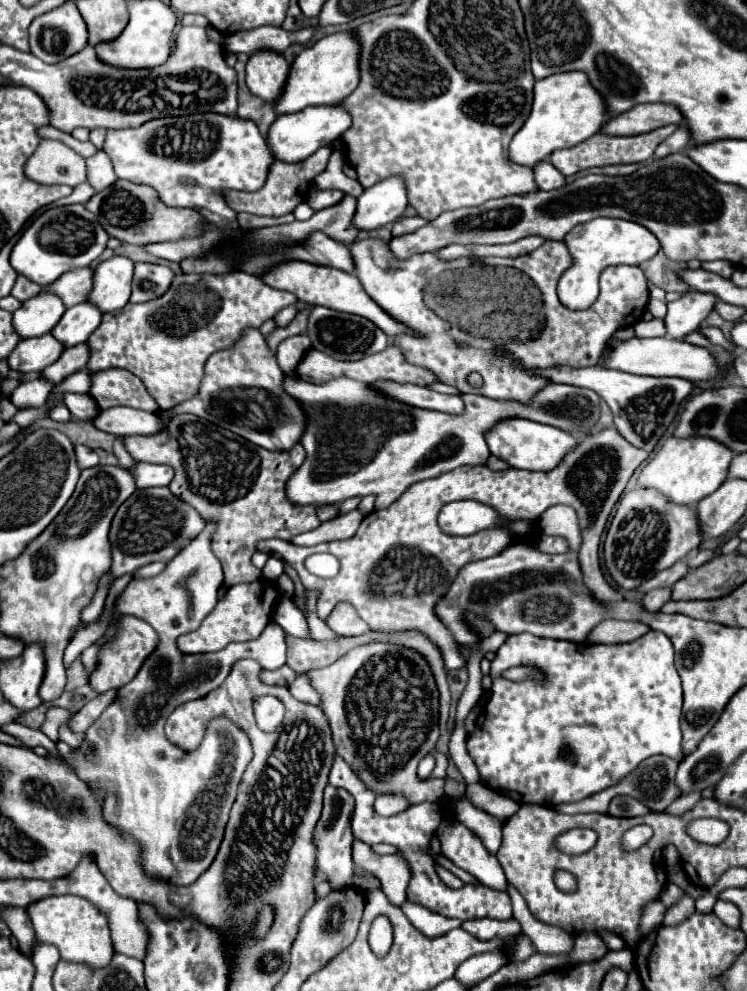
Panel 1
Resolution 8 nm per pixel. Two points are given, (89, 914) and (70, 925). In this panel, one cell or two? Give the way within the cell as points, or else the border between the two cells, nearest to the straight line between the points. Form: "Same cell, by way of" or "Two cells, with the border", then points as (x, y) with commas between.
Same cell, by way of (85, 926)

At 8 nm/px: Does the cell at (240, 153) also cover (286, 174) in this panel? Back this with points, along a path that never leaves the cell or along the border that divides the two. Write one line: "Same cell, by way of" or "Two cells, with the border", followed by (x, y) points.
Two cells, with the border (238, 214), (229, 207), (224, 197), (226, 190), (258, 191), (265, 184), (270, 166), (274, 163), (274, 160)

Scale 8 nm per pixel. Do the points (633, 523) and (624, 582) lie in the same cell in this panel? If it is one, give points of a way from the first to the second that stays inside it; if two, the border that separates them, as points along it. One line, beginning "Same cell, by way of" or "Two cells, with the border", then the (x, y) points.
Same cell, by way of (638, 526), (640, 578), (629, 582)

